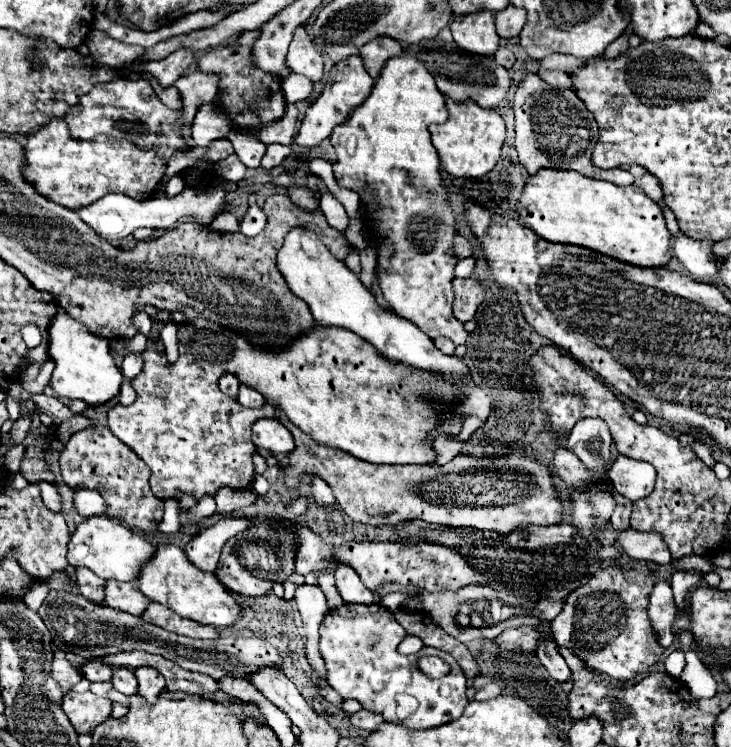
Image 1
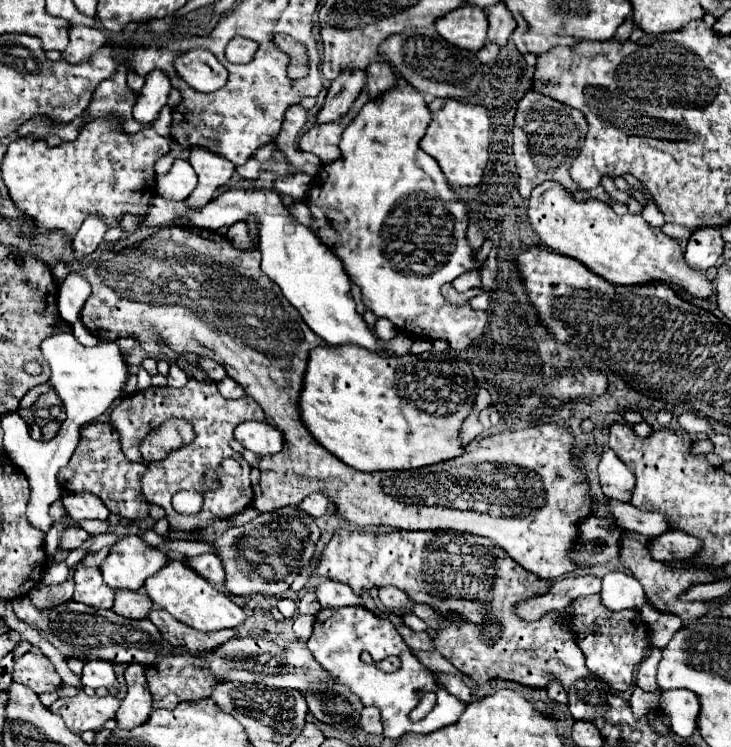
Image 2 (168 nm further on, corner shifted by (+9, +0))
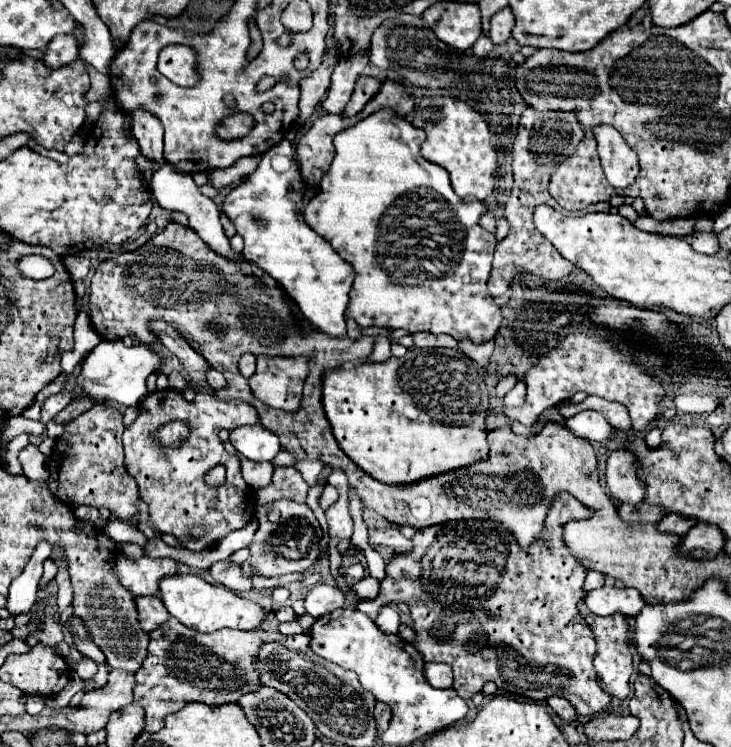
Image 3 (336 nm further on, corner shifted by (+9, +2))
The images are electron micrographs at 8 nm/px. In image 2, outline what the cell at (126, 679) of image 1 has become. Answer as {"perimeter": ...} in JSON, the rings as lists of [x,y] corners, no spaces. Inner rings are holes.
{"perimeter":[[[89,660],[85,662],[83,674],[81,674],[81,682],[89,688],[99,688],[99,686],[113,686],[117,684],[115,680],[115,672],[113,672],[113,664],[107,664],[103,660]]]}

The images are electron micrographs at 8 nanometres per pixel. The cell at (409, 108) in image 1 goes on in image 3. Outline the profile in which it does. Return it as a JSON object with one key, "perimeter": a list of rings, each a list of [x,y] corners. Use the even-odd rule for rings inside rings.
{"perimeter":[[[377,110],[375,114],[359,120],[355,126],[341,130],[339,134],[335,134],[335,158],[331,162],[331,170],[327,170],[327,174],[323,176],[319,194],[309,200],[303,216],[309,226],[317,234],[321,234],[345,262],[355,268],[355,282],[349,294],[347,316],[355,318],[361,328],[403,328],[411,334],[449,334],[455,340],[485,344],[495,336],[501,324],[501,310],[493,302],[493,296],[487,292],[487,280],[497,240],[495,234],[479,226],[479,216],[487,212],[487,206],[479,200],[453,200],[447,202],[445,210],[433,214],[417,206],[423,198],[419,194],[421,190],[427,192],[427,188],[435,184],[451,186],[447,171],[433,162],[427,162],[421,156],[419,146],[423,138],[423,130],[419,130],[405,118],[395,118],[391,110]],[[411,256],[423,260],[421,264],[425,270],[405,266],[405,258]]]}

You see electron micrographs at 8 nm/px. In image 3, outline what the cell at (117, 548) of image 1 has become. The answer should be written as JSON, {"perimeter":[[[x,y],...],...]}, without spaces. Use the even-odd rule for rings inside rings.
{"perimeter":[[[119,556],[113,564],[115,576],[119,582],[133,592],[135,596],[147,596],[147,594],[157,594],[157,584],[163,576],[175,574],[177,566],[171,558],[139,558],[131,560],[125,556]]]}

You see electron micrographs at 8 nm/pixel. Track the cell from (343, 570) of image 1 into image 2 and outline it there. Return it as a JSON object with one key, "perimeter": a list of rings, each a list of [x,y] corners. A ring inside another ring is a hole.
{"perimeter":[[[321,582],[315,590],[317,602],[321,608],[343,608],[343,606],[363,606],[361,600],[357,600],[355,592],[341,582]]]}

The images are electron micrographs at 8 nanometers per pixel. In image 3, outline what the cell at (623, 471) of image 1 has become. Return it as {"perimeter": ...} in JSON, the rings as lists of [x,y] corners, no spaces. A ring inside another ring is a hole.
{"perimeter":[[[613,450],[607,458],[605,482],[611,496],[621,504],[639,504],[643,500],[643,486],[635,476],[635,462],[629,452]]]}

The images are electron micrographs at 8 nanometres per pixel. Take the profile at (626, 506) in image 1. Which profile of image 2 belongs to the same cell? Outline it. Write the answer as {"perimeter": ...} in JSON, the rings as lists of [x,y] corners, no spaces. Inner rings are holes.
{"perimeter":[[[609,500],[607,506],[609,506],[615,522],[619,522],[625,530],[645,534],[647,538],[659,538],[661,534],[671,530],[671,524],[667,522],[667,518],[663,514],[639,512],[633,504],[623,504],[623,502],[615,502],[615,500]]]}

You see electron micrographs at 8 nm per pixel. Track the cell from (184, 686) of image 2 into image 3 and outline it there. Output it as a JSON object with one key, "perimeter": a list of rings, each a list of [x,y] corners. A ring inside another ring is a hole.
{"perimeter":[[[169,618],[159,628],[149,632],[149,654],[143,666],[135,672],[135,700],[145,710],[145,730],[161,730],[163,718],[179,712],[187,702],[225,704],[237,702],[243,694],[259,688],[259,674],[253,670],[253,660],[261,646],[255,632],[217,630],[203,634]]]}

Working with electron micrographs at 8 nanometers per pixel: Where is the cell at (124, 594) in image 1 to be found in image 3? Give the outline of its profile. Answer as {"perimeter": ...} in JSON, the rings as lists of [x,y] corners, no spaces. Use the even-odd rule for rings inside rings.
{"perimeter":[[[135,596],[135,606],[139,614],[139,626],[145,632],[155,630],[157,626],[161,626],[161,622],[169,620],[167,608],[157,596]]]}

